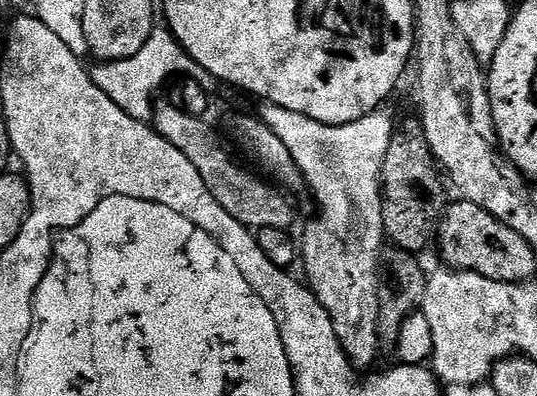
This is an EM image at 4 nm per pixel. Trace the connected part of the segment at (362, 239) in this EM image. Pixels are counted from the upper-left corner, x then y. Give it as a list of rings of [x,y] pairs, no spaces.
[[[264,103],[259,107],[261,108],[258,110],[260,120],[266,123],[266,127],[270,127],[270,131],[274,131],[274,135],[278,135],[278,139],[282,139],[282,143],[286,143],[286,151],[290,151],[290,155],[294,155],[294,163],[301,175],[304,176],[307,192],[312,192],[312,197],[316,200],[317,207],[320,208],[320,218],[309,223],[308,234],[305,235],[304,242],[301,240],[298,245],[299,252],[302,254],[302,265],[304,261],[304,273],[308,276],[306,284],[318,299],[318,303],[322,303],[322,307],[326,307],[326,311],[334,323],[334,335],[338,335],[338,343],[344,349],[345,355],[348,356],[348,362],[357,370],[367,370],[372,367],[367,367],[367,365],[374,364],[376,356],[382,352],[380,344],[380,308],[378,307],[378,291],[382,281],[381,278],[376,278],[376,272],[379,274],[382,269],[382,250],[385,248],[386,238],[384,235],[384,224],[382,223],[382,203],[384,199],[380,191],[380,176],[382,175],[382,163],[386,159],[386,151],[390,151],[390,143],[394,136],[392,117],[390,114],[384,113],[385,111],[377,111],[366,114],[365,117],[358,119],[354,123],[323,125],[306,115],[298,115],[298,111],[286,111],[286,107],[278,107],[271,103]]]

